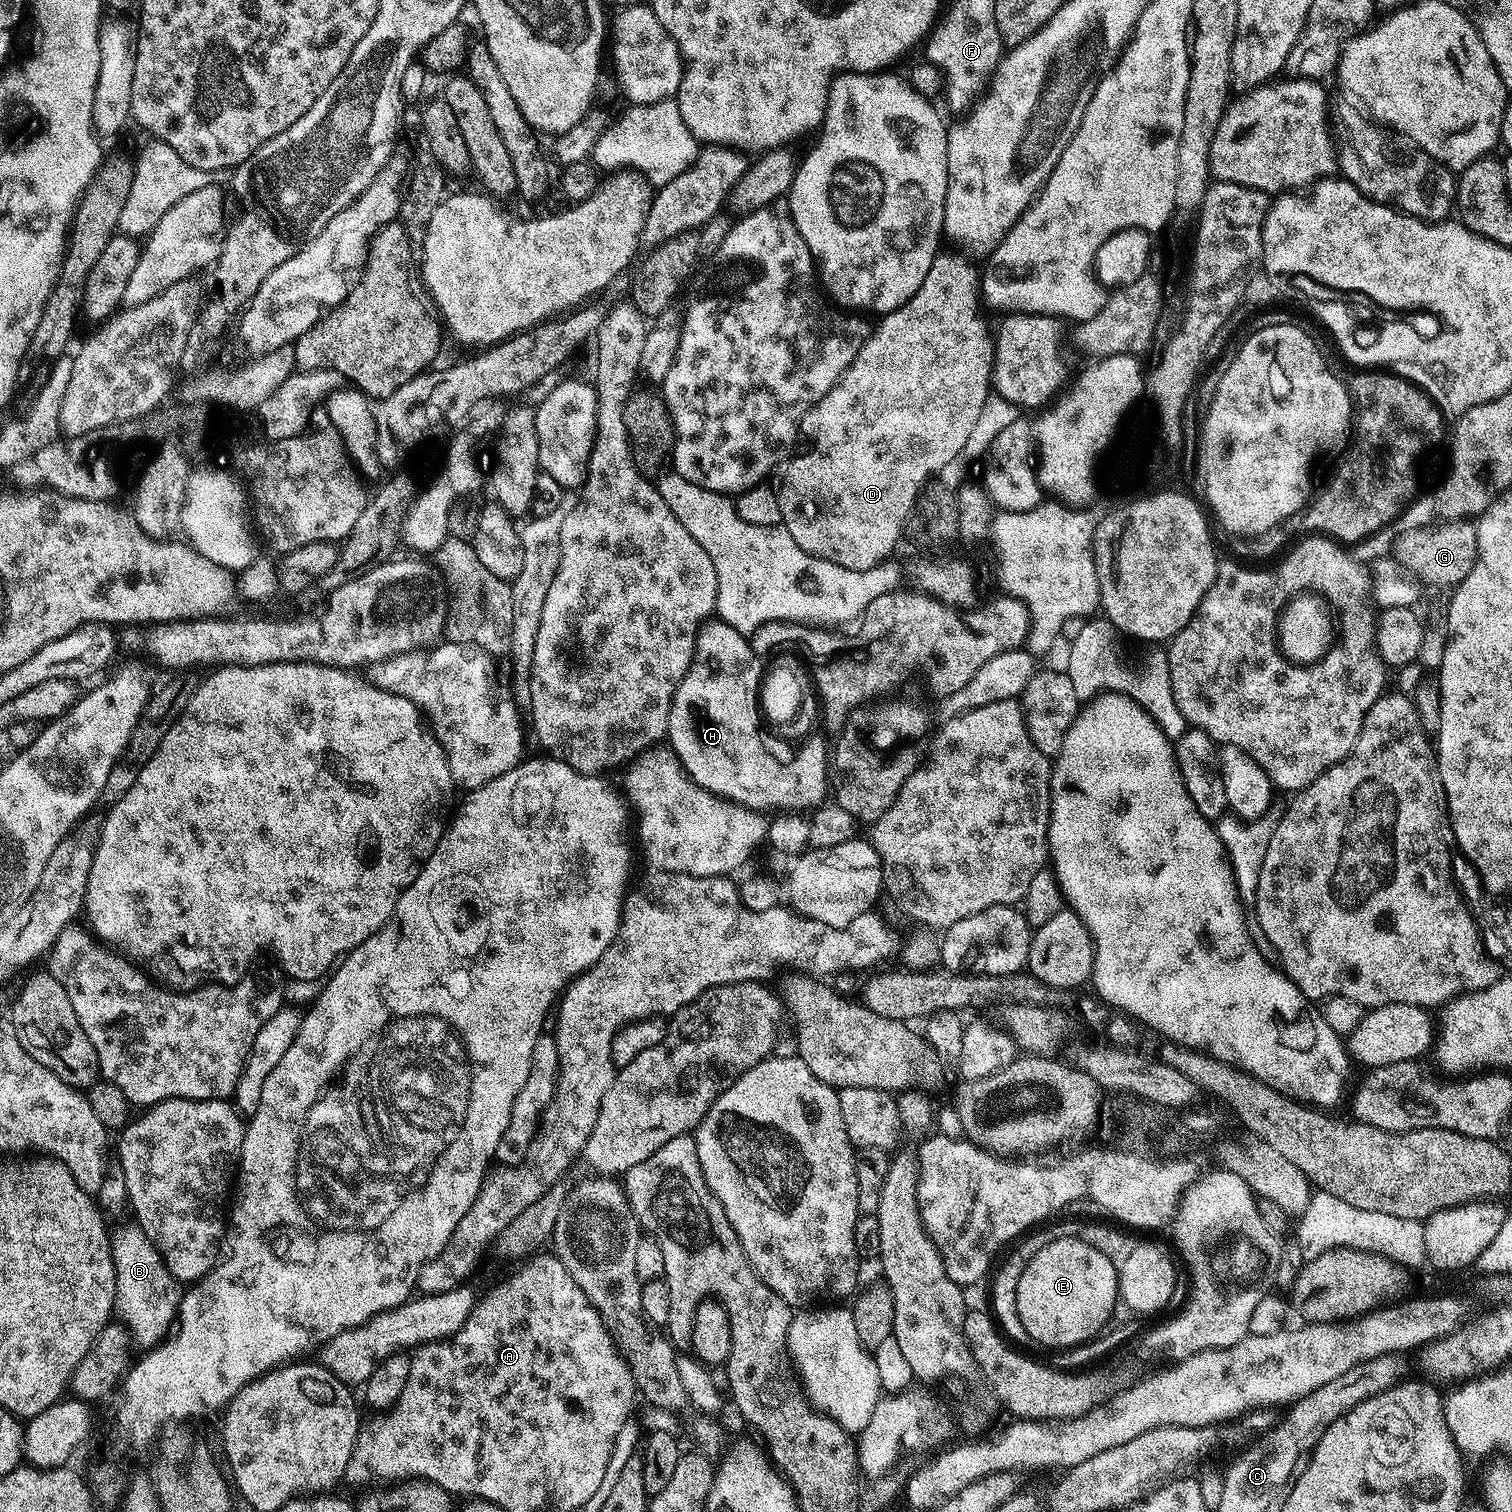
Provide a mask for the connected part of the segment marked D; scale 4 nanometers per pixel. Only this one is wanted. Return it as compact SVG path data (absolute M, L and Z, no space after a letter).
M938 254L930 266L930 274L926 274L926 282L898 310L887 313L880 324L880 329L873 331L858 358L844 372L843 378L836 383L835 388L815 404L811 411L804 416L803 423L800 424L800 431L805 437L816 436L812 440L812 452L804 452L793 455L791 459L783 465L782 473L784 477L780 480L780 488L776 492L778 505L781 506L781 525L788 531L790 538L798 542L806 554L817 556L823 560L834 562L838 566L846 566L846 570L870 570L874 566L885 563L888 556L896 548L900 536L905 535L908 516L912 513L912 508L916 504L916 498L920 494L920 489L928 483L930 477L939 472L946 462L957 459L968 448L966 438L970 435L970 430L974 427L974 422L978 419L978 414L985 405L992 383L992 365L996 362L996 345L990 335L990 328L980 321L980 308L982 309L982 297L980 295L980 281L978 272L967 264L969 261L963 257L944 256Z

